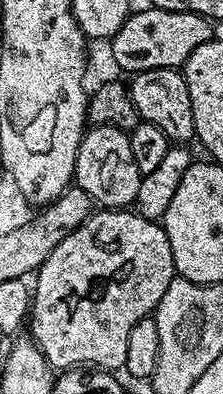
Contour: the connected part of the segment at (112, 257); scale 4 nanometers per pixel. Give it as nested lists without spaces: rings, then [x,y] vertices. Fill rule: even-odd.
[[[124,209],[93,212],[78,228],[65,234],[34,273],[30,336],[53,370],[67,371],[77,367],[123,370],[130,327],[134,327],[138,319],[155,314],[162,295],[166,295],[166,287],[177,277],[170,239],[166,239],[163,224]]]

